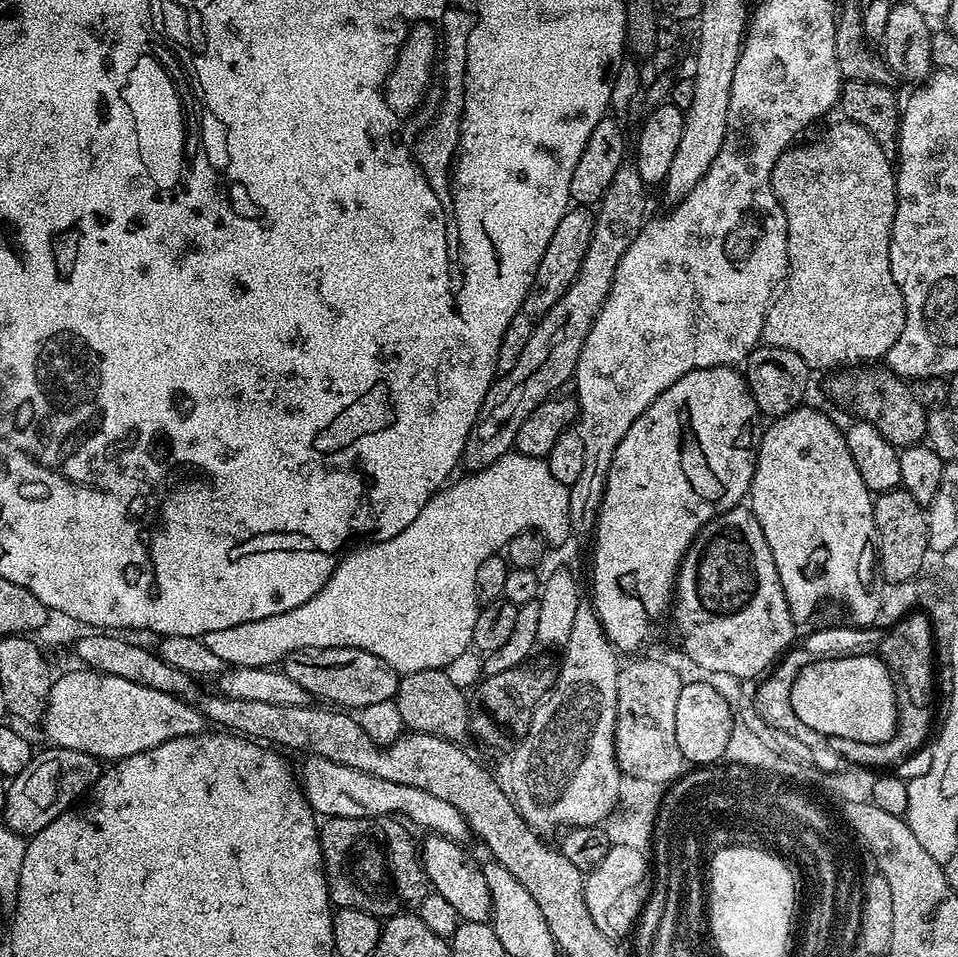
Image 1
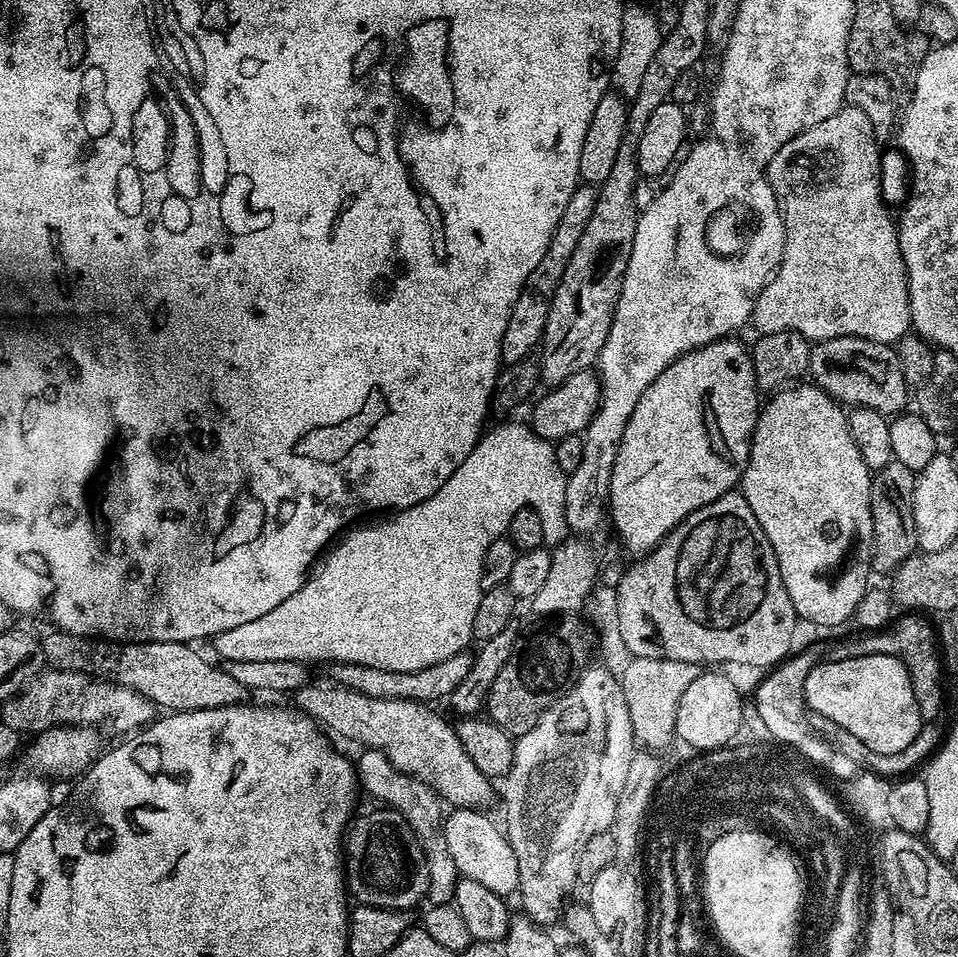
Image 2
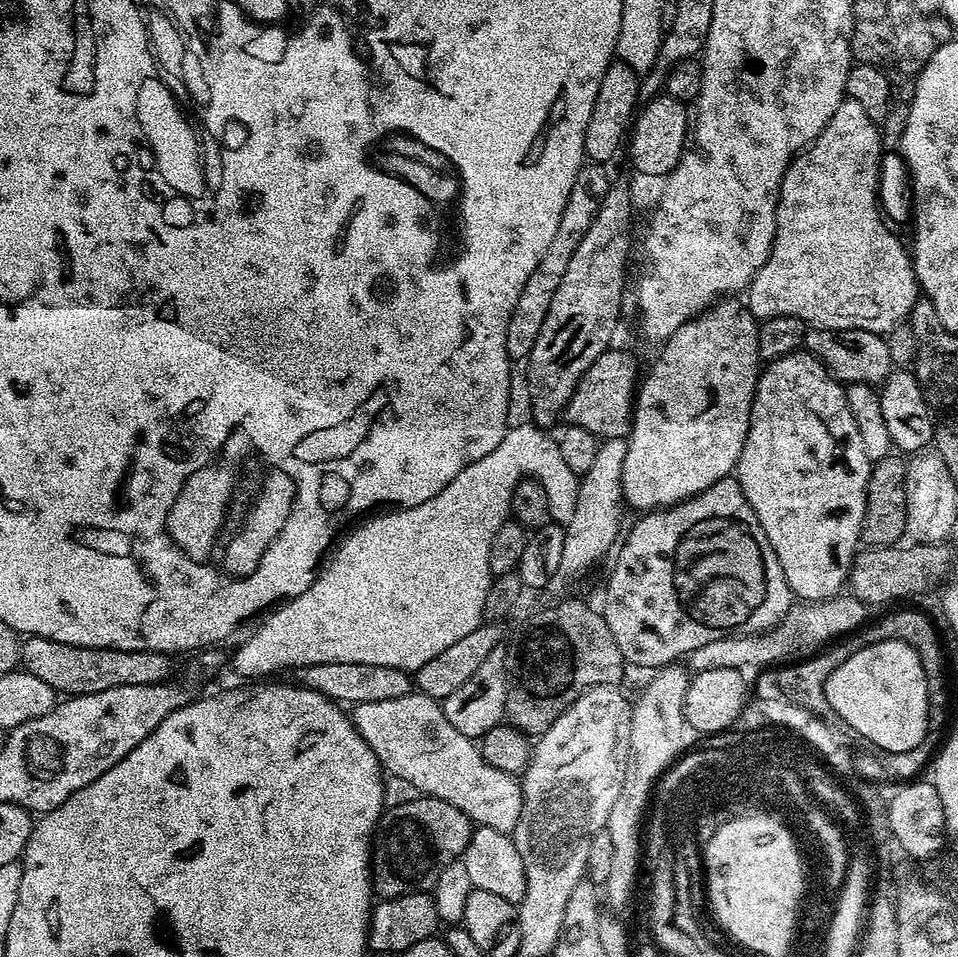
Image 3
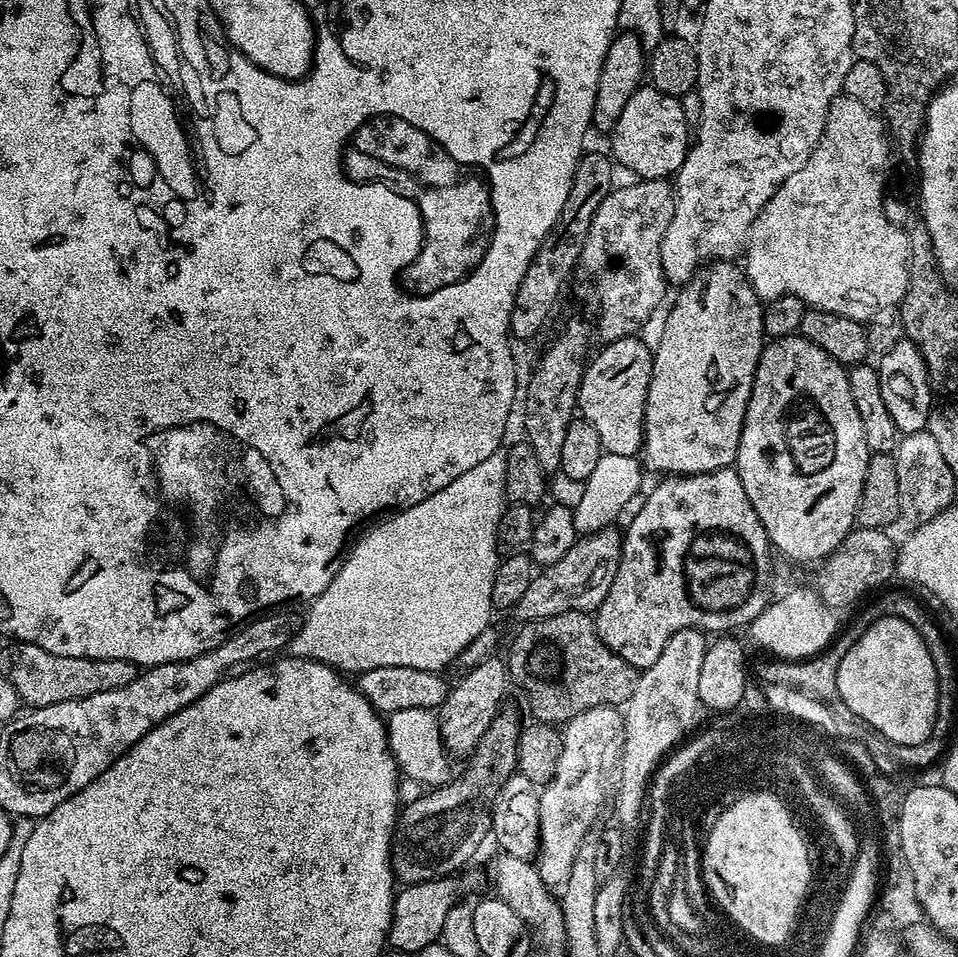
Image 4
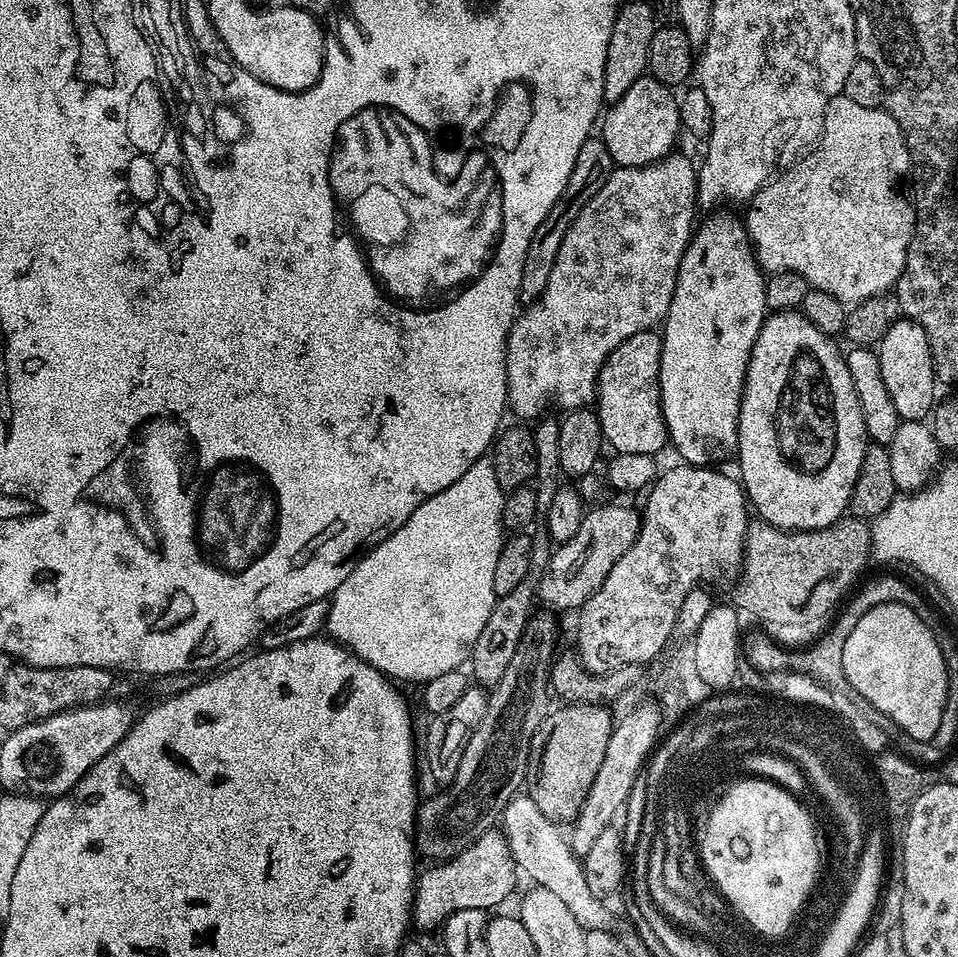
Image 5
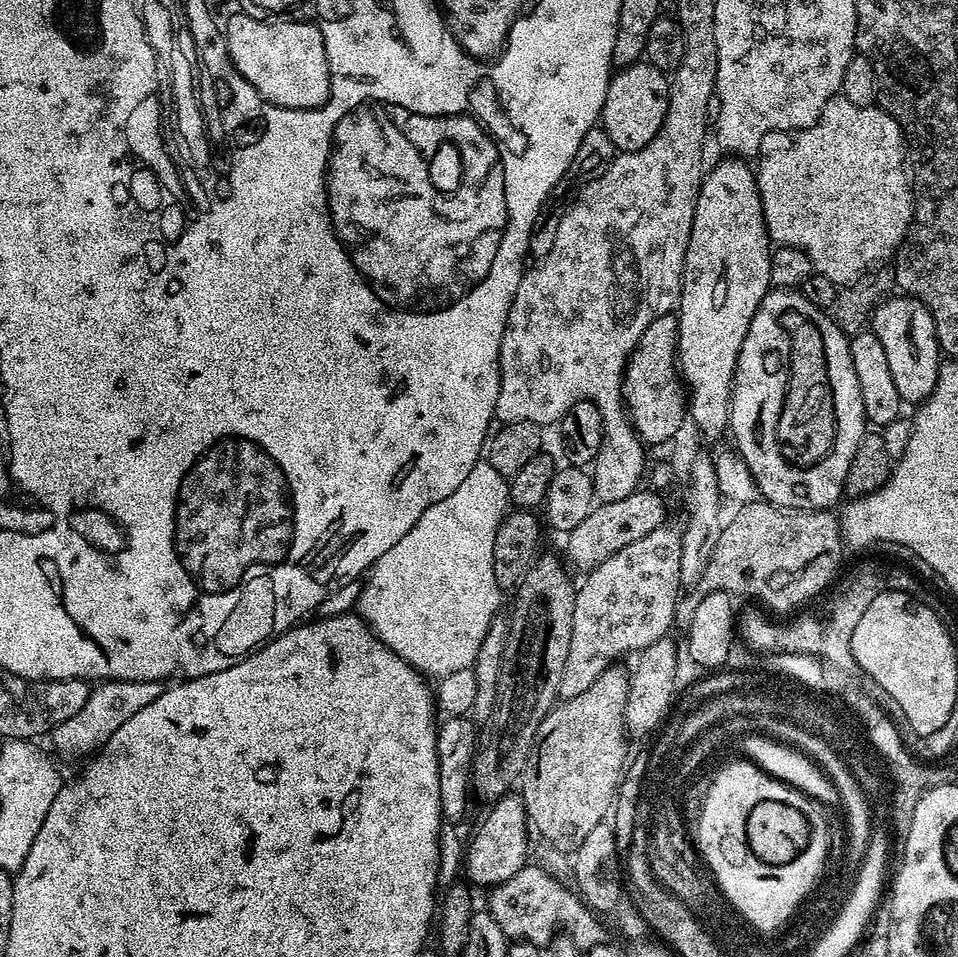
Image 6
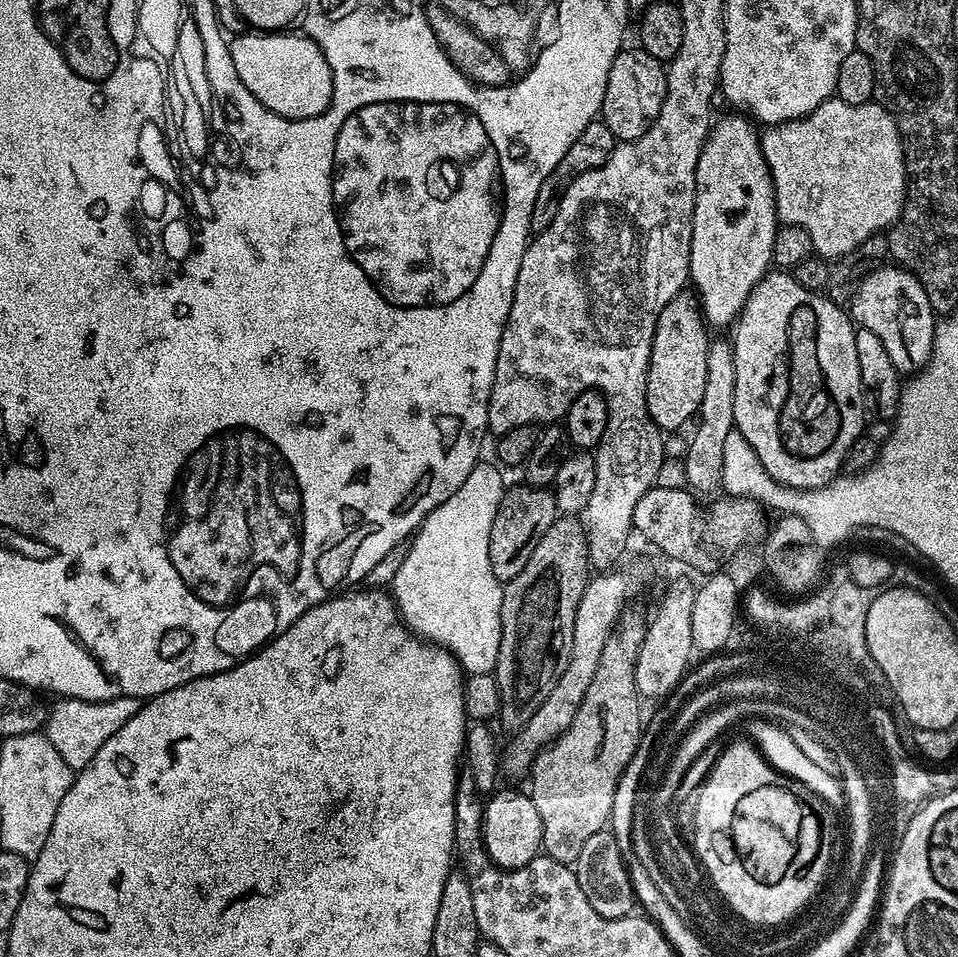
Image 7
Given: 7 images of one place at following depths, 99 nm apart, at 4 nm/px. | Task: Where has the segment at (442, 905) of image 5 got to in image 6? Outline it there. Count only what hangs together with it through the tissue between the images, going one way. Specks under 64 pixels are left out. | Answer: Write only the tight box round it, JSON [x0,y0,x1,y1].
[464,795,530,890]

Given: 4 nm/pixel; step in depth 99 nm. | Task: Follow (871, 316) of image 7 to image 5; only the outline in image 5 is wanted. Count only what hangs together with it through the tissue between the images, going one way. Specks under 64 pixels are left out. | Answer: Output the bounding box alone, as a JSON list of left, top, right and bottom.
[878,318,938,421]

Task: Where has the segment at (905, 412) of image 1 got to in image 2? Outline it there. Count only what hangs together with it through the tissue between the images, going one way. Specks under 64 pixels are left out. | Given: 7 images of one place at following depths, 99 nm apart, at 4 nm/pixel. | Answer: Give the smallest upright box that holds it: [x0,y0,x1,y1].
[807,336,910,418]

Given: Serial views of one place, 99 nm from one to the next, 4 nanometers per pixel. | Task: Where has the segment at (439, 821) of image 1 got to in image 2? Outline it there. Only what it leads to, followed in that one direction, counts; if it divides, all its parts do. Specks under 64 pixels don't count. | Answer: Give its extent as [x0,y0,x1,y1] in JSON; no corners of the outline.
[443,808,520,898]

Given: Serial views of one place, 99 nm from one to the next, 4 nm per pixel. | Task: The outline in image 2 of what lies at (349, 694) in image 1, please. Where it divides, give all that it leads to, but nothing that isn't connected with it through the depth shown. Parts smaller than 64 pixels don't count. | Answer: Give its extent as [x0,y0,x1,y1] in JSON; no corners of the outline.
[331,650,474,705]

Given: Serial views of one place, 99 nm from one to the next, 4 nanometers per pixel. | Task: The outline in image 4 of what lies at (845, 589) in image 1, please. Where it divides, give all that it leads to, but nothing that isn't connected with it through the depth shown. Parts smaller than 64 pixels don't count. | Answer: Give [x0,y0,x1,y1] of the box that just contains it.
[734,336,870,564]

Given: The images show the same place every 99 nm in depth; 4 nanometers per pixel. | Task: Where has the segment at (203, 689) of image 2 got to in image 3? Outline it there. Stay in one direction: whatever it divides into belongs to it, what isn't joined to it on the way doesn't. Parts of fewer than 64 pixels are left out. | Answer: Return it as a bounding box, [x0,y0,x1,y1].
[20,636,173,697]

